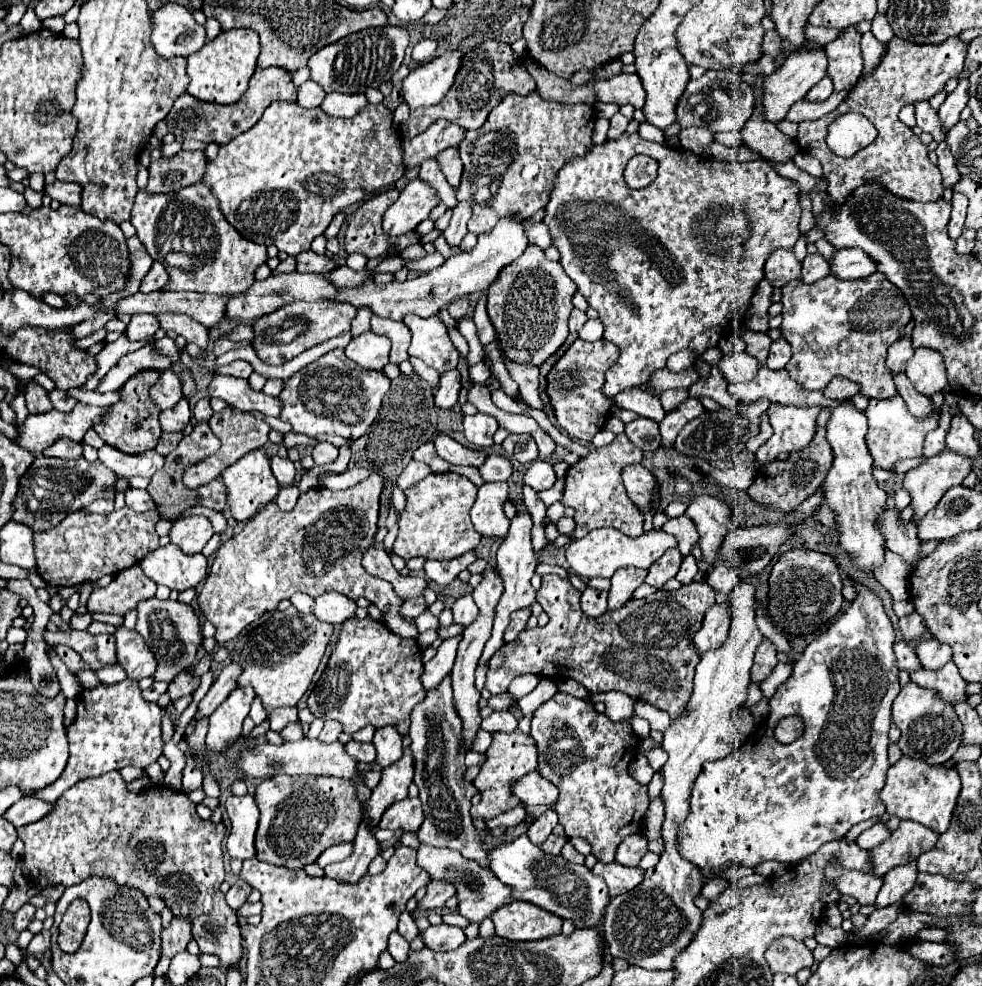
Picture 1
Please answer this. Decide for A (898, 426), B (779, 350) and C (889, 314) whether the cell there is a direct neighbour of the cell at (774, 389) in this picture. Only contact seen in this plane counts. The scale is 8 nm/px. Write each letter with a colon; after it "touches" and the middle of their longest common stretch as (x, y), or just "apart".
A: touches (866, 405)
B: touches (772, 369)
C: touches (800, 384)

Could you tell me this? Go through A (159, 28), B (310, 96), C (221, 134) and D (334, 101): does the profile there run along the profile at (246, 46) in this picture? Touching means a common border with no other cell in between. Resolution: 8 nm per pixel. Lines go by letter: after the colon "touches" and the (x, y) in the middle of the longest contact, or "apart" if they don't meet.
A: touches (197, 50)
B: apart
C: touches (224, 103)
D: apart

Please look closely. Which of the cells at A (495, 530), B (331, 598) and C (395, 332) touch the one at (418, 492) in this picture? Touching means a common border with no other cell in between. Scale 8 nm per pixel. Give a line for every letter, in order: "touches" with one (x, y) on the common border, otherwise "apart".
A: touches (470, 517)
B: apart
C: apart

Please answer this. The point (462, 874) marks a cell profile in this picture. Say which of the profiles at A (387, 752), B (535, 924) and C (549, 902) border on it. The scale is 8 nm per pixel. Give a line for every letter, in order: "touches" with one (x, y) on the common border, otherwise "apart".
A: apart
B: touches (500, 907)
C: touches (502, 882)

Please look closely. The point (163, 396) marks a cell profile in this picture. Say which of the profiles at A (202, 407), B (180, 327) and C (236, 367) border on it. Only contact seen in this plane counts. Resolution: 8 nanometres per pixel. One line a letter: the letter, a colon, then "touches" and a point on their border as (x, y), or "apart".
A: apart
B: apart
C: apart

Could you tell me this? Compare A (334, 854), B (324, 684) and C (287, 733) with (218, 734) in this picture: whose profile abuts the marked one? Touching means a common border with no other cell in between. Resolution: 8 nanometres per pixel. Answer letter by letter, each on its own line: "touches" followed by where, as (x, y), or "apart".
A: apart
B: apart
C: apart

